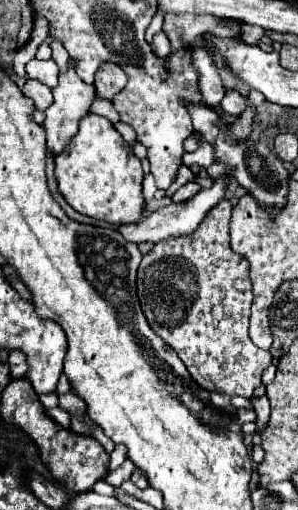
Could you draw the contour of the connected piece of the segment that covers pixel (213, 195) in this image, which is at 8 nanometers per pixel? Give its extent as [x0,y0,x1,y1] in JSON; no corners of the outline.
[118,177,228,245]

